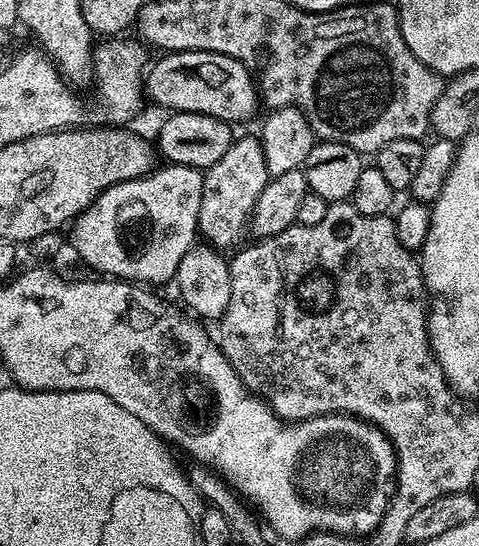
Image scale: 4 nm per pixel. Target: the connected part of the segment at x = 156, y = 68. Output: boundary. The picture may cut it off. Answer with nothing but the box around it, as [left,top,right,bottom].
[145,50,261,122]

